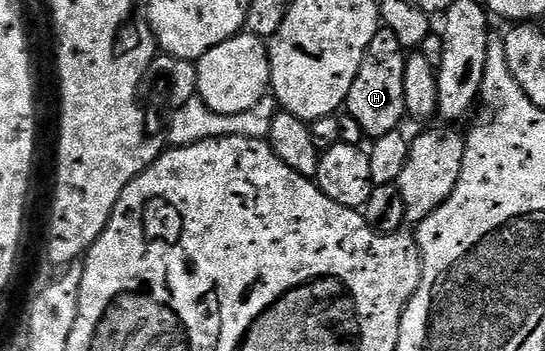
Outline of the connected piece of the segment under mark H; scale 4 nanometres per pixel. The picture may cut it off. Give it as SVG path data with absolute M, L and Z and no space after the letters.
M380 28L365 56L361 60L361 68L357 72L357 80L353 80L353 88L349 88L349 96L345 103L345 114L357 120L368 139L374 140L385 136L385 132L400 129L407 118L405 108L405 64L408 55L397 41L393 32Z

